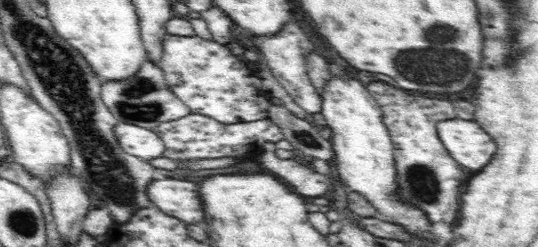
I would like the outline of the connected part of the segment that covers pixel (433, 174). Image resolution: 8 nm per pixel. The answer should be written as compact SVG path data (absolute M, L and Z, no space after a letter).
M370 83L366 89L373 95L383 113L383 122L391 134L396 167L397 197L421 209L430 223L454 225L459 219L460 187L466 179L463 167L452 159L438 137L437 125L456 118L456 109L446 99L429 99L424 94L408 92L390 83Z

